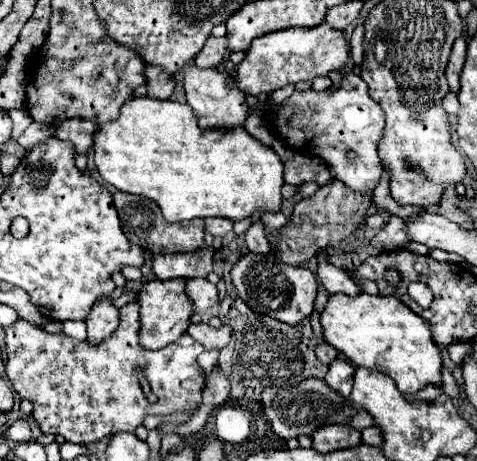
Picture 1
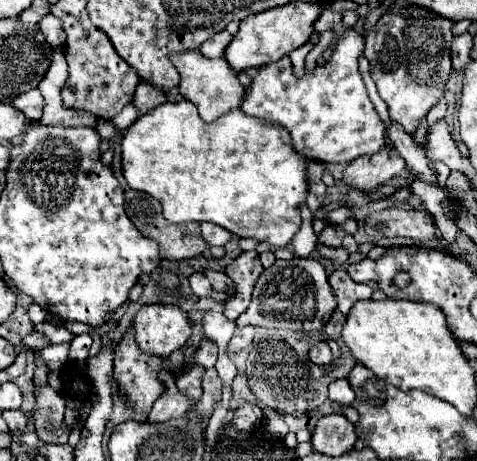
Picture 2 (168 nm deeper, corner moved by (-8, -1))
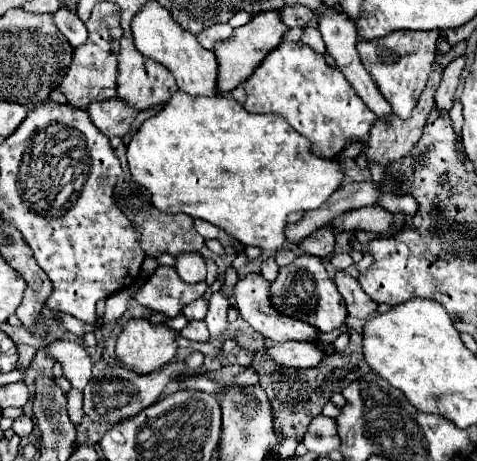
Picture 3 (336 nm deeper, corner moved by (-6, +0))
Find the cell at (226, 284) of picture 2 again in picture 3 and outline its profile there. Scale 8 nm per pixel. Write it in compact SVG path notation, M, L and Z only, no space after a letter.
M250 273L250 275L242 277L242 279L238 279L238 283L234 287L234 299L236 299L236 309L240 311L242 319L248 321L252 325L252 329L258 331L260 335L264 335L266 339L272 339L272 341L278 341L278 343L284 343L284 341L310 341L310 343L320 345L326 351L326 355L334 353L334 345L332 343L322 345L322 341L318 339L320 331L314 325L302 323L300 319L290 319L290 317L282 315L272 305L272 301L270 301L270 283L262 275Z

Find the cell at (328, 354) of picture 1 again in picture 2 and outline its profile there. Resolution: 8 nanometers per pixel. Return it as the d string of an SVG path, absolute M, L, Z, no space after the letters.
M318 342L312 350L310 350L310 360L314 360L316 364L330 364L332 362L332 350L326 342Z

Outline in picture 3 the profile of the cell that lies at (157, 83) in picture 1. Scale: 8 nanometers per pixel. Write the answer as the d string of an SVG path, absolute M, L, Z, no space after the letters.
M108 99L102 103L90 103L88 113L92 123L106 135L106 137L124 137L130 131L130 125L136 117L136 111L132 111L124 101L120 99Z

